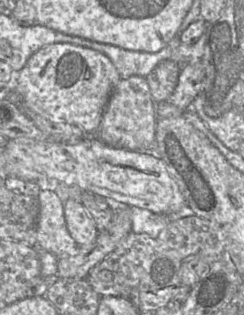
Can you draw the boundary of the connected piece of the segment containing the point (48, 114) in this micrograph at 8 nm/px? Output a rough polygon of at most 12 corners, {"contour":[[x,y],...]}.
{"contour":[[35,52],[17,91],[44,118],[95,135],[120,79],[101,52]]}

